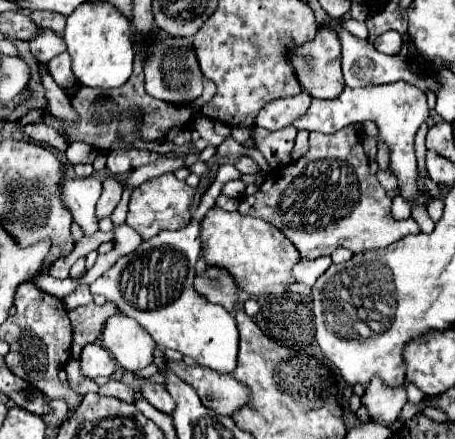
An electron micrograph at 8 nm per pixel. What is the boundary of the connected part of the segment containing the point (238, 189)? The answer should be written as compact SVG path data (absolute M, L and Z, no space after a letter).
M230 180L226 186L224 186L224 194L226 196L232 196L232 198L242 198L244 196L244 188L246 184L242 180Z

